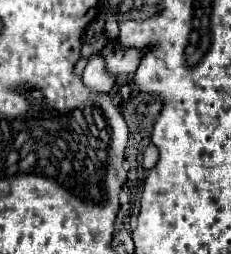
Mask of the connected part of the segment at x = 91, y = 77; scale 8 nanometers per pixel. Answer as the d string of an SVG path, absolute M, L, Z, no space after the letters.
M94 54L90 58L88 66L84 68L82 78L84 78L84 84L88 88L100 90L100 92L110 92L114 88L114 84L116 84L116 76L106 70L106 62L104 62L104 58L100 54Z

